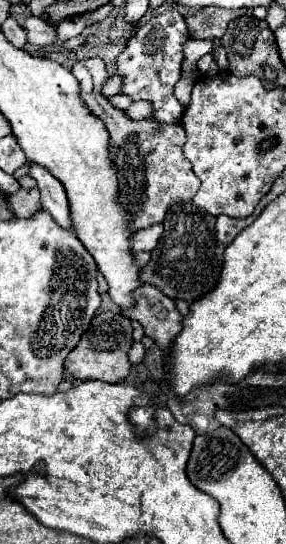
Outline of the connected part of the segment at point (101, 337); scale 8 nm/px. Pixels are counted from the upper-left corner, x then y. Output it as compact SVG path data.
M96 312L96 316L92 318L92 326L80 338L76 348L66 356L64 368L78 380L102 380L108 384L122 382L130 372L130 360L128 360L130 344L132 344L132 326L126 316L114 312Z

